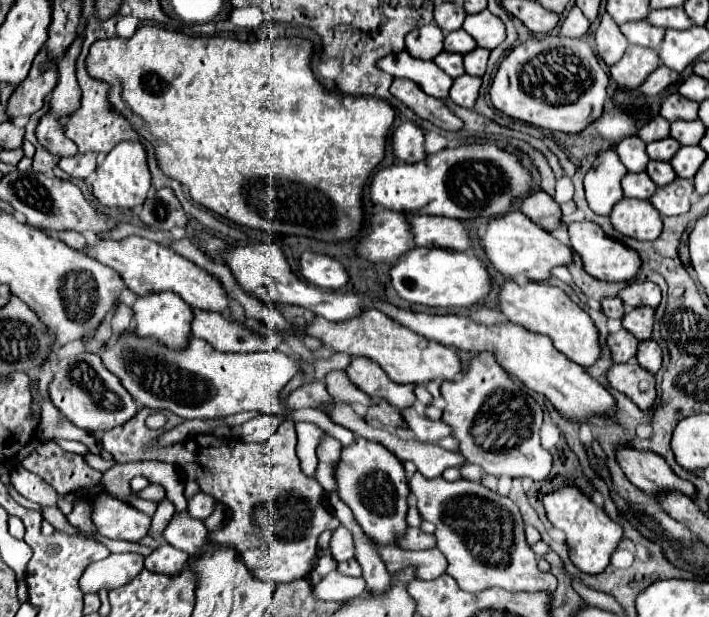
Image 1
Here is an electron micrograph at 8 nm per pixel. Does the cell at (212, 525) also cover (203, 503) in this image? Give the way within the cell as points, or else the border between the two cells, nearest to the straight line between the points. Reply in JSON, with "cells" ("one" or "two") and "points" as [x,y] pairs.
{"cells":"two","points":[[203,521],[212,515],[214,509],[216,508],[217,502]]}

